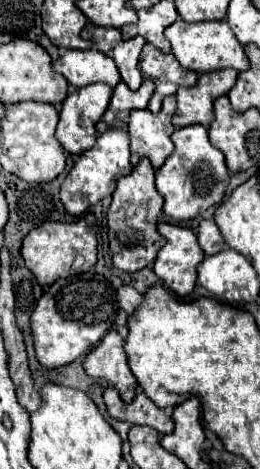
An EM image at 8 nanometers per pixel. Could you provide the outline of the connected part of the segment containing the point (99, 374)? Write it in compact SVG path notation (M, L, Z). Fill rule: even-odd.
M110 330L100 346L86 356L84 370L94 378L108 380L118 392L126 392L136 386L136 376L132 374L124 352L124 338L116 330Z

